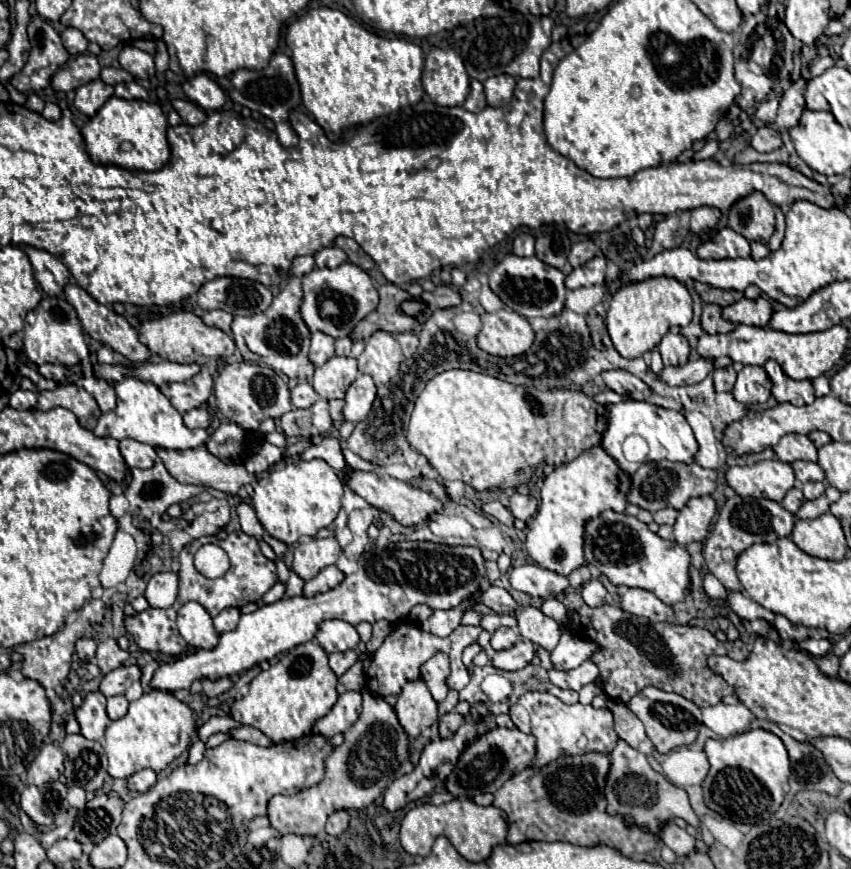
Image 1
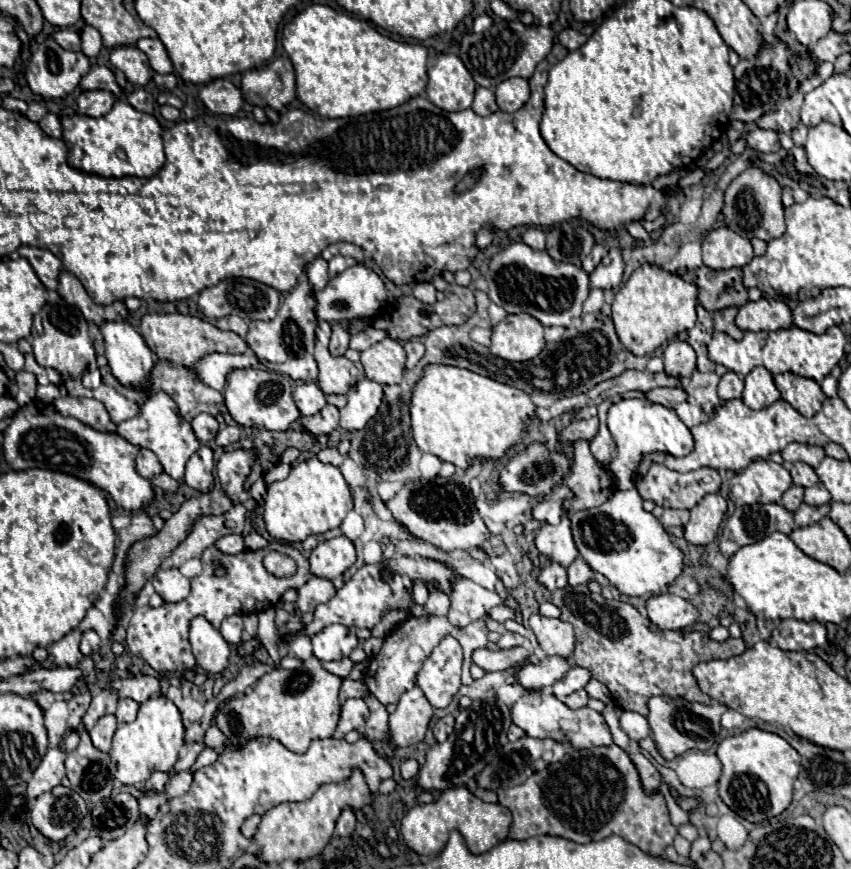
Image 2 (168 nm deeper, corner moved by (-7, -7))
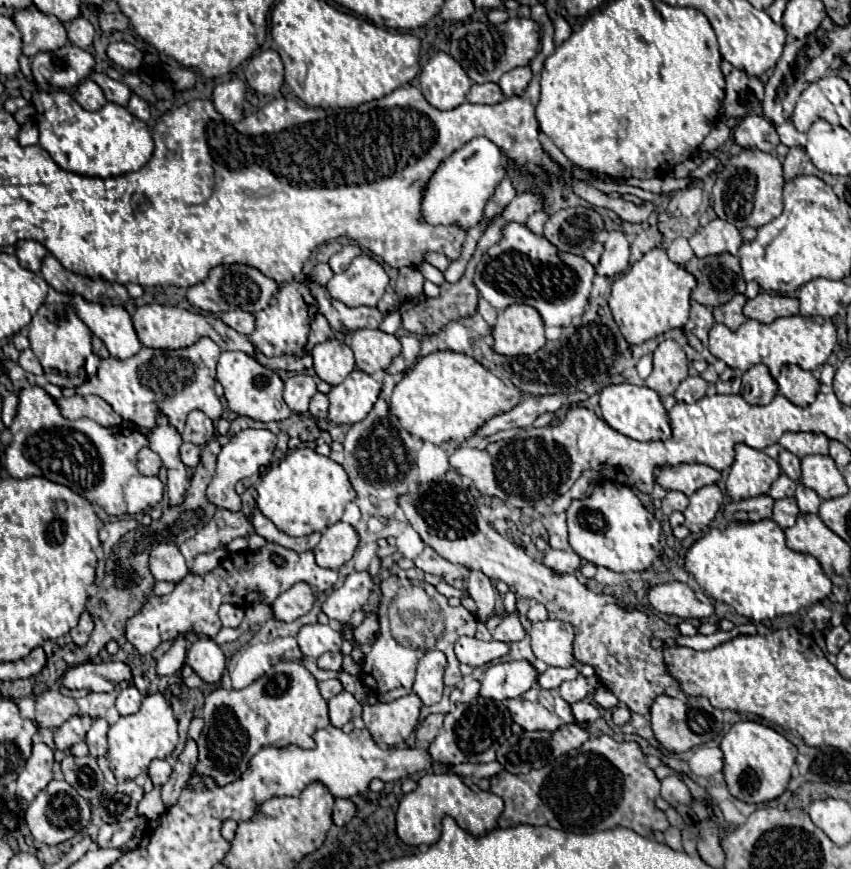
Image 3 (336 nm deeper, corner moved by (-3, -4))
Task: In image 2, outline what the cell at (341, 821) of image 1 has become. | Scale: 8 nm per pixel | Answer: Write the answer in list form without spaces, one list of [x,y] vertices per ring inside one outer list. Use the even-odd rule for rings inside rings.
[[[346,808],[340,814],[340,818],[336,820],[336,834],[338,836],[350,836],[354,832],[354,828],[356,828],[356,816],[354,816],[352,810]]]

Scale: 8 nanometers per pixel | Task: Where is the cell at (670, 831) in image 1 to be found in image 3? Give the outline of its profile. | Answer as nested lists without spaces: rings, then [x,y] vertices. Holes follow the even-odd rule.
[[[668,827],[664,831],[664,843],[672,849],[682,849],[682,839],[680,839],[680,829],[676,827]]]

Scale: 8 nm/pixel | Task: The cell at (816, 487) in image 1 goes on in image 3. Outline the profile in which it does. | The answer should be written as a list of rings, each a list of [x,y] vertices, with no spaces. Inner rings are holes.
[[[802,483],[796,487],[796,503],[798,503],[798,509],[800,513],[818,513],[818,507],[820,507],[820,497],[816,491],[804,487]]]

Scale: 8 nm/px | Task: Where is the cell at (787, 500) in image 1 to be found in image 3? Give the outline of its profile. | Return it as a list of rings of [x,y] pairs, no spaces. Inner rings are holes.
[[[780,475],[774,483],[772,483],[772,487],[770,487],[770,491],[768,491],[768,495],[772,497],[772,499],[784,499],[784,497],[794,497],[794,491],[796,491],[796,481],[792,481],[788,475]]]

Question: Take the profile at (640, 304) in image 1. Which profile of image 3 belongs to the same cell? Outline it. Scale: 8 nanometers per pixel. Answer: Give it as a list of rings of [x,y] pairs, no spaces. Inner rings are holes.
[[[650,249],[638,263],[634,263],[620,279],[612,283],[608,305],[626,341],[636,345],[660,337],[668,329],[684,327],[688,321],[690,295],[694,287],[696,279],[692,273],[670,261],[664,249]]]

